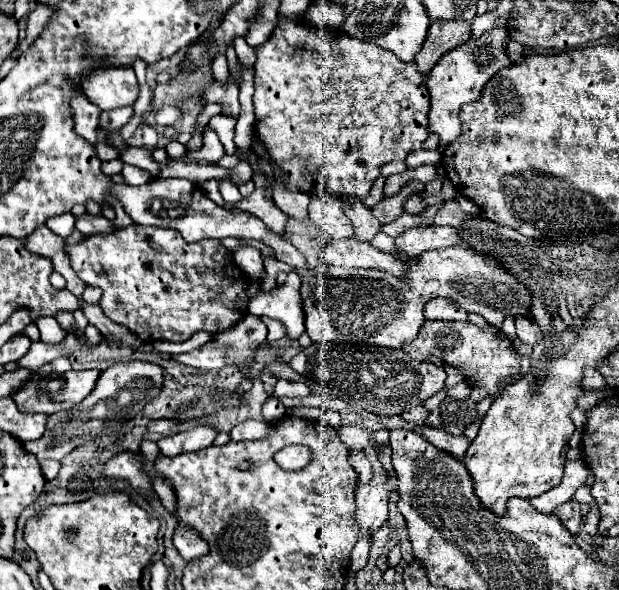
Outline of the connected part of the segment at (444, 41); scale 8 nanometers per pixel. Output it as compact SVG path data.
M432 20L424 46L414 58L420 72L426 76L442 58L442 54L464 44L472 34L470 26L470 20Z

